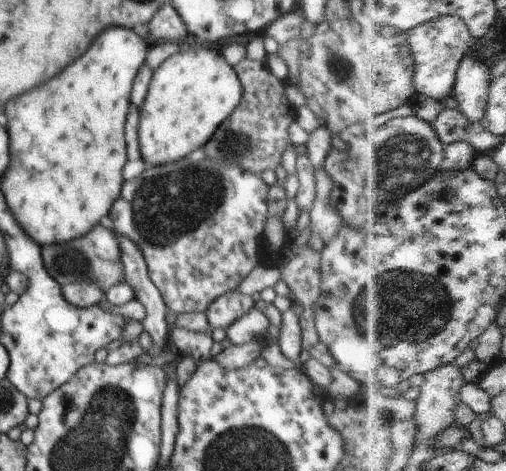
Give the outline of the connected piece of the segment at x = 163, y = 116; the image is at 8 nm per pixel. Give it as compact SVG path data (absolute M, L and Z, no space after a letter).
M203 43L202 48L186 46L170 56L153 72L142 109L139 110L138 139L144 163L161 166L184 159L187 154L204 146L224 120L240 105L243 98L242 82L232 67L218 52L216 45Z

